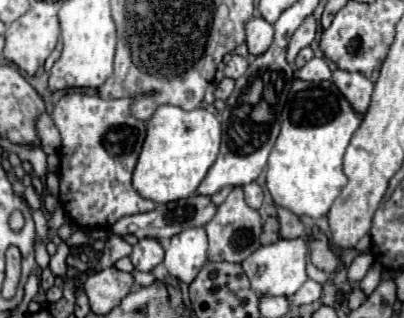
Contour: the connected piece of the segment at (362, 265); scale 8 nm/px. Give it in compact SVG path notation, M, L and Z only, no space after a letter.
M362 253L362 255L354 257L352 265L348 267L348 275L346 275L346 279L348 279L350 283L358 283L358 281L366 275L366 271L368 271L368 267L370 267L372 261L374 261L374 257L372 257L370 253Z

